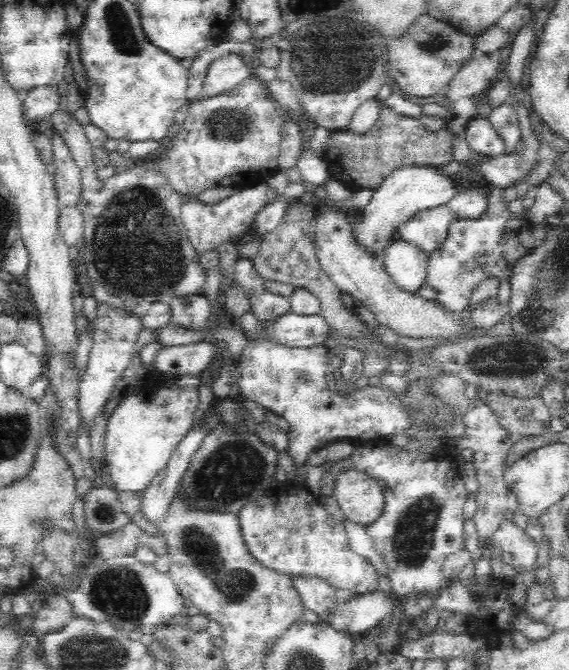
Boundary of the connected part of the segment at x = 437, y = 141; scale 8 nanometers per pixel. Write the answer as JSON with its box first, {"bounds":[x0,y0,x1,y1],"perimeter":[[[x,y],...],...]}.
{"bounds":[325,105,454,189],"perimeter":[[[387,105],[380,107],[378,120],[365,134],[336,131],[326,144],[325,163],[334,181],[342,181],[352,189],[376,189],[395,169],[403,166],[439,168],[454,160],[451,135],[446,128],[430,132],[415,118],[396,114]]]}

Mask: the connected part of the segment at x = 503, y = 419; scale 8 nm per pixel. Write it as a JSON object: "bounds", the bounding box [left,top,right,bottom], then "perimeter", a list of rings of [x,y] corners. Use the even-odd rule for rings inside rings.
{"bounds":[485,393,552,438],"perimeter":[[[504,393],[490,394],[485,402],[499,423],[515,438],[538,436],[548,431],[552,416],[541,395],[514,398]]]}

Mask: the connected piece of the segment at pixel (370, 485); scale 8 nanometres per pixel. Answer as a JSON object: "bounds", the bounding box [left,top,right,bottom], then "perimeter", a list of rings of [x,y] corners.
{"bounds":[333,468,385,525],"perimeter":[[[350,468],[336,476],[333,497],[351,522],[370,525],[385,508],[382,488],[366,474]]]}

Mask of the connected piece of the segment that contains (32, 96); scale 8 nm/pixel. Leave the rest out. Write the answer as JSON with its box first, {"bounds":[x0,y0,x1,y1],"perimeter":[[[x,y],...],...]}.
{"bounds":[22,86,60,127],"perimeter":[[[56,86],[33,88],[22,94],[22,97],[25,118],[32,127],[60,108],[60,92]]]}

